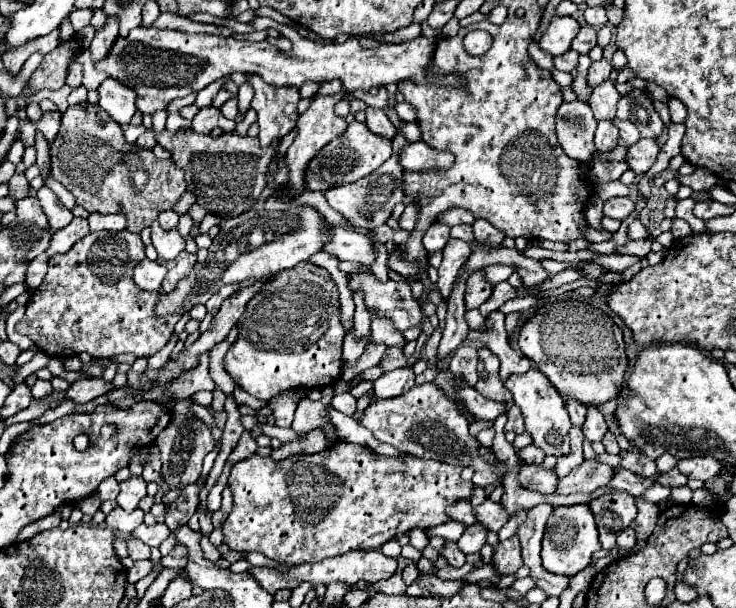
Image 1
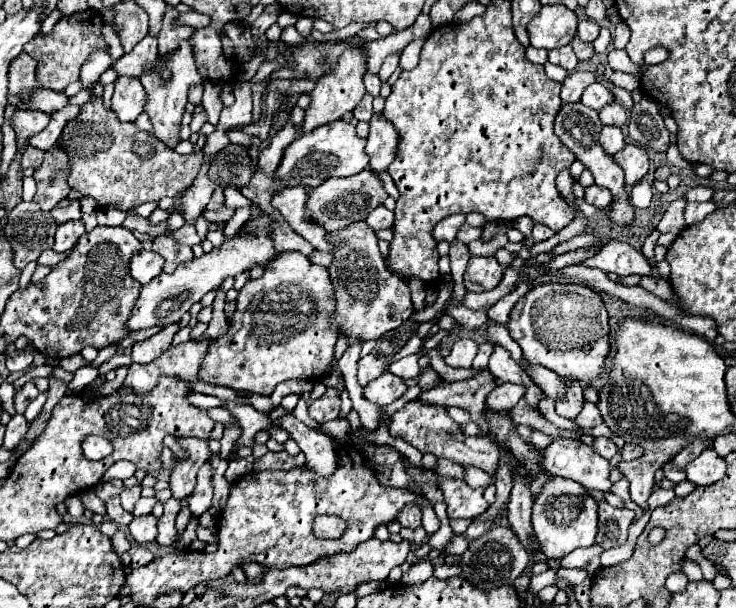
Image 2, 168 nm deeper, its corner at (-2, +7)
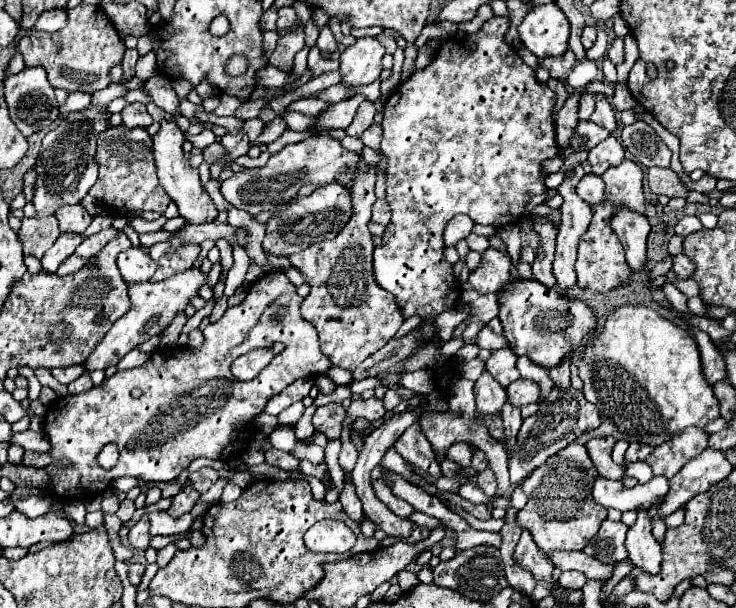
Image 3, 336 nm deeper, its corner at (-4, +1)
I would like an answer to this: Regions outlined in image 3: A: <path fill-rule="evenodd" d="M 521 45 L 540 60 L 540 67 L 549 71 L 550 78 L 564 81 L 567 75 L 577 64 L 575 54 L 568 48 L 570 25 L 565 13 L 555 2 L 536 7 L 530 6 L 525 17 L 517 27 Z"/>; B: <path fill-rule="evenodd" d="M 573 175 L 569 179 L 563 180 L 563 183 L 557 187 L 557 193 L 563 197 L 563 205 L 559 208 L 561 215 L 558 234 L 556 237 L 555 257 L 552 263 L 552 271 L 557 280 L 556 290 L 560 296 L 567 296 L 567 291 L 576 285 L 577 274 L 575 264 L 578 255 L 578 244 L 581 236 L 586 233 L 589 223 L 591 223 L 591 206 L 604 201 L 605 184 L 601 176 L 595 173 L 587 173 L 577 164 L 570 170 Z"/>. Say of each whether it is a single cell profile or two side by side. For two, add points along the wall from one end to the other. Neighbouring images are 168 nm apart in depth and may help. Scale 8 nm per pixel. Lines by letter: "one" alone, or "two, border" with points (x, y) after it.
A: two, border (568, 48), (558, 55), (546, 56), (540, 60)
B: two, border (585, 173), (576, 184), (575, 191), (590, 206)

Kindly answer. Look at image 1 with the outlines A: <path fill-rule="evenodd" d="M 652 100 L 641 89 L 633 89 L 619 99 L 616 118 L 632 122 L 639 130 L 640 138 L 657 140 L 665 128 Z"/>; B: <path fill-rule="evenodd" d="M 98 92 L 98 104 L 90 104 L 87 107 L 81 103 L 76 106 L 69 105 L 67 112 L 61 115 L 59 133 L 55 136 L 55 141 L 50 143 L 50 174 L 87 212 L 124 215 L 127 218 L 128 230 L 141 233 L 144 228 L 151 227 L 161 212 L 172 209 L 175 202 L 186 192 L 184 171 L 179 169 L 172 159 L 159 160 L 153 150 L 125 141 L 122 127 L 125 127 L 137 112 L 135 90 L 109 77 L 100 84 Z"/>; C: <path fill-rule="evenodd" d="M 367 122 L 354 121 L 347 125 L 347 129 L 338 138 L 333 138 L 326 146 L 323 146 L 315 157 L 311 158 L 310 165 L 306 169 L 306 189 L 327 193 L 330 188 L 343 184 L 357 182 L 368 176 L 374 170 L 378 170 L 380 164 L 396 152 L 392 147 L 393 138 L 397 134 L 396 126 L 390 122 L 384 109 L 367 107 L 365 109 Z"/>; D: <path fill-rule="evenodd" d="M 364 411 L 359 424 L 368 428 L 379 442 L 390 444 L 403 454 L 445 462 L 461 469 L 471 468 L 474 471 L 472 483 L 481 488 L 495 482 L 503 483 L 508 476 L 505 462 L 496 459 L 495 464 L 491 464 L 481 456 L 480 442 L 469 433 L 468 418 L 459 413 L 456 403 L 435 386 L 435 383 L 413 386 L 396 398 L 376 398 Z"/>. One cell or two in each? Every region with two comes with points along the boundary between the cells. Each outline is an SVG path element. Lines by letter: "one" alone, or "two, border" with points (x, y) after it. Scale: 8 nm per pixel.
A: one
B: two, border (98, 103), (109, 116), (121, 127)
C: two, border (366, 123), (366, 127), (372, 133), (380, 134), (391, 141)
D: one

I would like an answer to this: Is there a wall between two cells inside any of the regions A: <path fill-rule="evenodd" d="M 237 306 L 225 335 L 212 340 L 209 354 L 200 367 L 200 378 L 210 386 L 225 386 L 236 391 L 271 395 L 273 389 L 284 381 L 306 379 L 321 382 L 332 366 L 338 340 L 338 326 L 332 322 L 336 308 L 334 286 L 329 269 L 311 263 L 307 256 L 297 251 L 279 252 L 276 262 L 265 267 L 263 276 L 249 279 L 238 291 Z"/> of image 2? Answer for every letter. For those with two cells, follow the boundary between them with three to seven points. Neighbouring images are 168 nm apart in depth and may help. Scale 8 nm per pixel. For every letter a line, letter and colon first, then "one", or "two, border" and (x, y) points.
A: one

